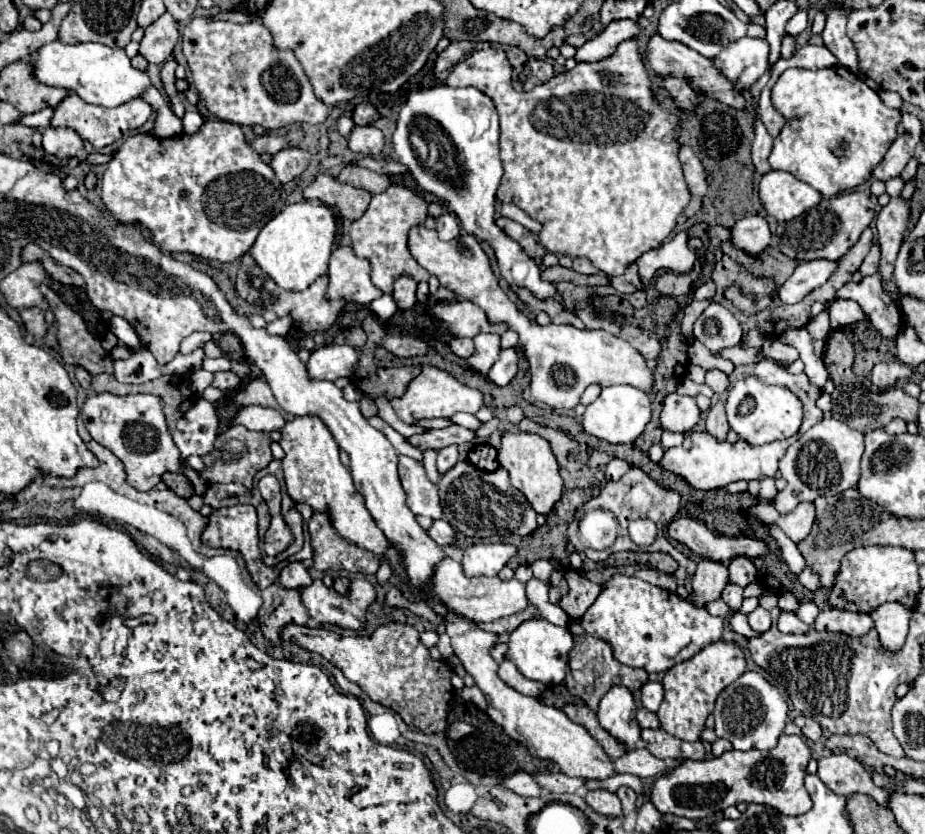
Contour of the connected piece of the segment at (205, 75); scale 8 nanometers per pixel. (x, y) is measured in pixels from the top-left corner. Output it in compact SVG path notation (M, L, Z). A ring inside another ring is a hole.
M194 18L182 34L184 56L190 66L190 74L194 86L198 90L200 100L216 118L240 126L256 126L260 124L266 130L280 130L292 124L320 124L328 118L330 108L314 96L314 90L300 66L296 56L290 50L278 52L272 50L272 34L260 22L234 24L234 22L216 22L210 18Z

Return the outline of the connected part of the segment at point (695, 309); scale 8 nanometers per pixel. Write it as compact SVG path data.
M713 298L704 301L692 301L686 308L684 308L684 318L682 318L682 326L680 326L680 332L682 336L688 340L688 342L694 342L694 336L692 336L692 326L696 322L696 318L702 314L702 310L711 304L716 302Z

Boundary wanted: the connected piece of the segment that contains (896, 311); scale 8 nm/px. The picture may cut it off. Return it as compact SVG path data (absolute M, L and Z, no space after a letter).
M876 272L864 276L862 282L846 282L838 292L838 298L850 298L860 304L868 322L882 334L882 338L896 338L902 326L902 312L898 302L894 302L884 290L882 276Z

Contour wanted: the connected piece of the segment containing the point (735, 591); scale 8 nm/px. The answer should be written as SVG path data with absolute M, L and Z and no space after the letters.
M728 584L724 590L722 590L722 600L732 608L732 610L740 610L742 606L742 588L736 586L736 584Z

